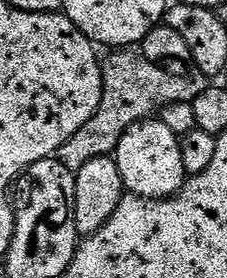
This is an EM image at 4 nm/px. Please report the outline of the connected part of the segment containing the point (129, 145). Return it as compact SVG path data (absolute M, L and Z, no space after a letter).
M160 119L137 121L128 127L120 139L116 154L123 190L144 199L164 199L181 191L188 180L184 159L180 156L181 146L180 138L170 128L164 127Z

